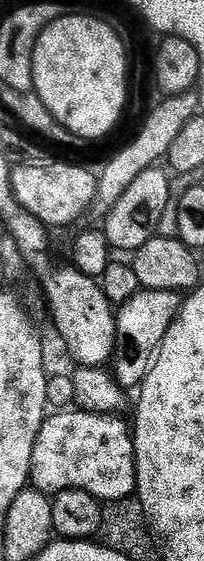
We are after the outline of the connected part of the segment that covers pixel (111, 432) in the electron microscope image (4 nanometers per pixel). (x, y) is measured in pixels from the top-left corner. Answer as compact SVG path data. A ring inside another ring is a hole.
M69 409L58 414L51 413L34 437L34 451L30 453L33 489L50 496L67 489L84 490L96 499L126 494L132 488L133 460L130 460L130 451L134 446L129 423L125 423L119 415Z

